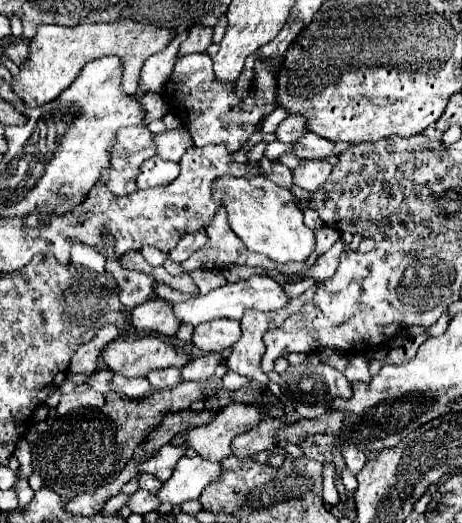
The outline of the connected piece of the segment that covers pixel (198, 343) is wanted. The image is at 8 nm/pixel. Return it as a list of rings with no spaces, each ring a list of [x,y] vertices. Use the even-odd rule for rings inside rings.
[[[210,320],[194,328],[194,346],[202,352],[220,352],[240,338],[240,322],[236,320]]]

